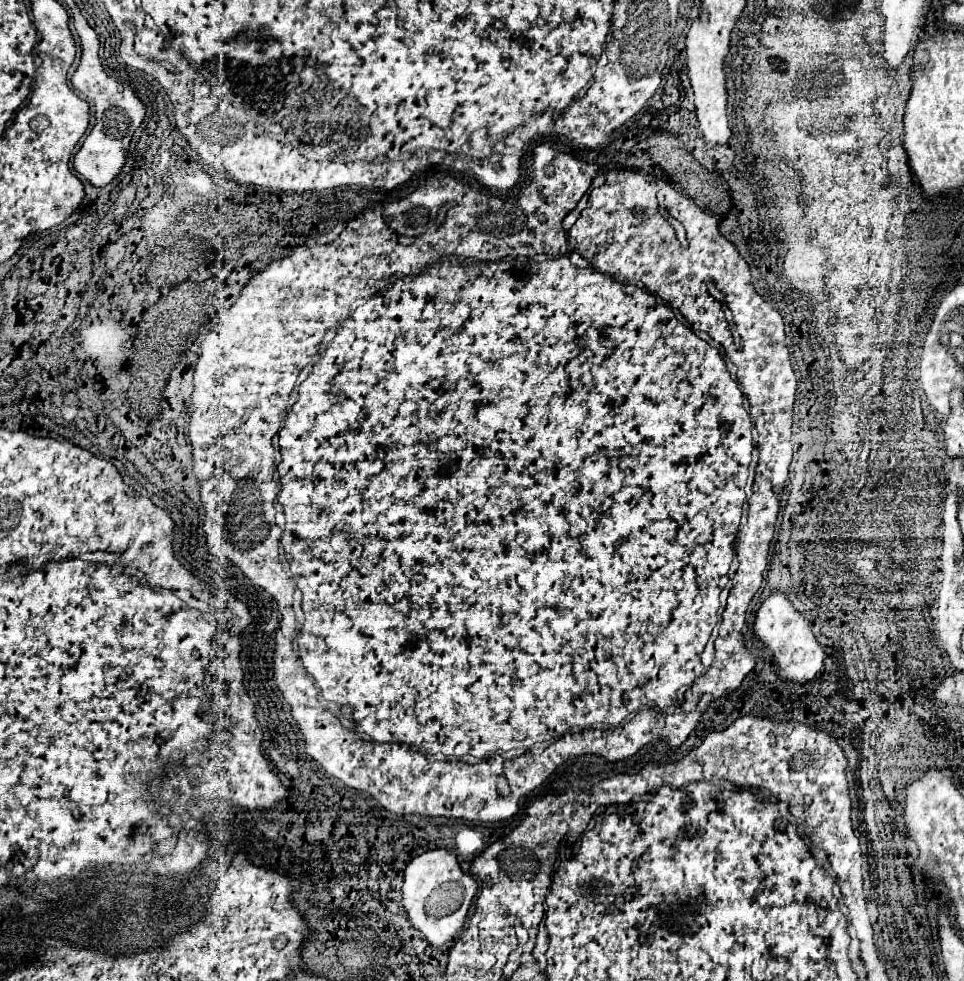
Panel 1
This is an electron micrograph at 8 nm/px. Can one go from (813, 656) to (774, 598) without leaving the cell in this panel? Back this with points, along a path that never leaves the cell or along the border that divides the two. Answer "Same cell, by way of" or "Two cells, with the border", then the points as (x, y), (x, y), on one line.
Same cell, by way of (807, 648), (786, 640)

